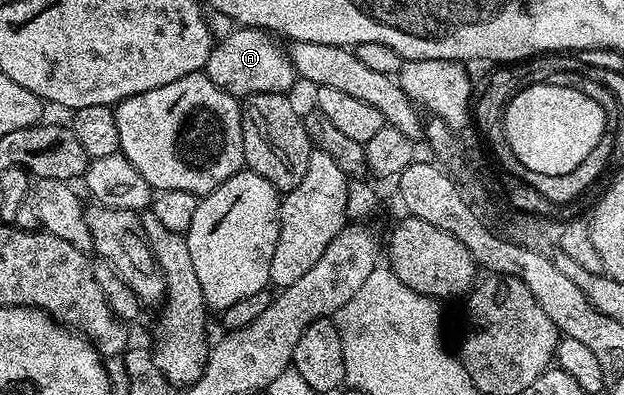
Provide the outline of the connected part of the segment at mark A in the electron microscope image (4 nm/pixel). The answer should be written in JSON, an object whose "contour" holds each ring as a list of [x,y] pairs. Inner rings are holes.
{"contour":[[[256,26],[233,28],[222,42],[220,39],[214,45],[203,72],[216,86],[223,88],[223,92],[234,94],[238,100],[249,98],[252,94],[288,95],[298,76],[280,44],[268,30],[259,30]]]}

